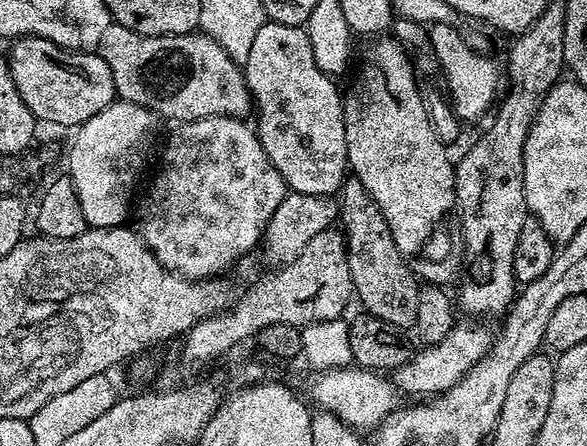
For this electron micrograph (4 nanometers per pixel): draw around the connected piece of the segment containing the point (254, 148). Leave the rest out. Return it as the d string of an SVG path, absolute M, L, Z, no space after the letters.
M207 116L173 128L176 129L164 144L160 173L144 196L138 231L148 249L172 272L190 280L216 278L247 252L255 248L257 251L274 210L278 210L286 195L286 185L282 174L266 158L266 150L262 150L262 142L251 123L235 116Z

